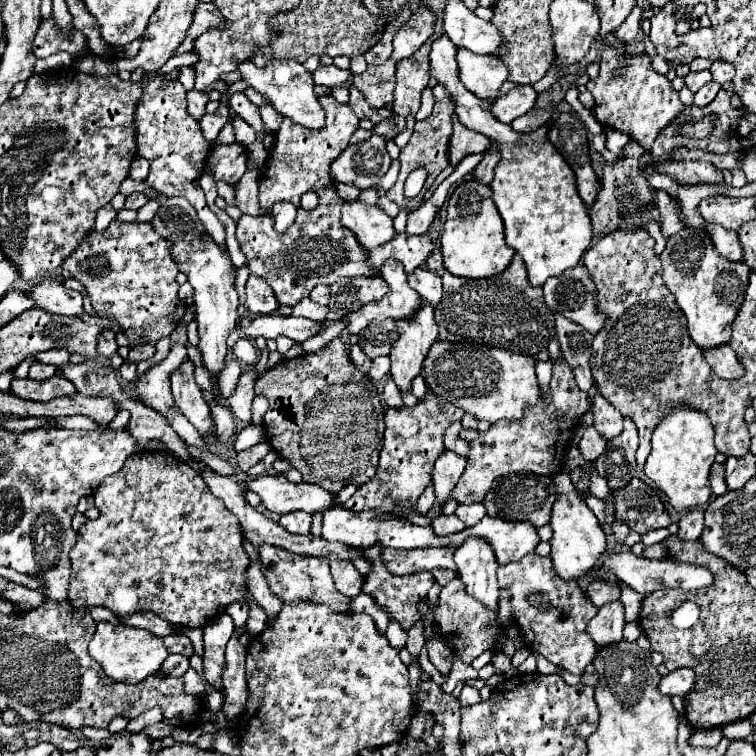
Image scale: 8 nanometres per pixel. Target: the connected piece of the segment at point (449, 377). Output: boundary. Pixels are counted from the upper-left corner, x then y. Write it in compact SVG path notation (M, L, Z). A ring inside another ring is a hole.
M436 341L422 367L426 385L446 401L472 413L476 419L496 423L500 419L518 421L526 407L540 401L540 387L534 373L536 357L502 351L474 343Z

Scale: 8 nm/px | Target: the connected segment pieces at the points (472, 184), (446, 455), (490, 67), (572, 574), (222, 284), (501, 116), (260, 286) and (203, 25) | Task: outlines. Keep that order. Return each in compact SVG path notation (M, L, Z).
M476 179L456 185L446 203L446 221L440 237L442 243L442 261L446 271L460 277L482 279L502 273L514 257L514 249L506 245L504 223L492 201L490 185L484 185Z
M444 451L438 457L438 461L434 463L432 485L434 485L436 501L440 505L444 505L450 499L450 493L456 487L460 475L464 473L464 467L466 467L466 459L458 453L452 453L452 451Z
M458 49L456 63L464 87L480 99L494 97L498 87L508 79L506 65L494 55L474 55L472 51Z
M568 473L554 475L554 485L556 485L556 501L554 501L550 523L548 523L552 527L550 559L552 559L554 571L568 581L568 579L578 579L586 575L586 571L598 565L598 557L606 549L606 535L602 527L598 525L598 519L592 513L592 509L584 503L580 493L574 489Z
M200 235L200 239L178 241L174 243L174 263L188 277L188 283L194 289L194 305L196 305L196 323L200 333L200 351L204 365L210 373L218 375L222 369L222 361L226 357L226 339L238 321L238 291L234 287L234 265L226 253L226 249L212 241L210 235Z
M522 85L514 91L510 91L508 95L500 97L494 105L492 105L492 115L502 121L502 123L512 123L514 119L526 115L532 105L536 101L536 91L530 85Z
M254 275L246 281L246 307L252 315L264 315L278 309L278 301L266 283Z
M198 1L198 7L194 11L194 19L190 23L190 31L186 31L186 35L190 39L196 39L198 35L202 35L210 27L222 27L222 15L214 7L214 3Z

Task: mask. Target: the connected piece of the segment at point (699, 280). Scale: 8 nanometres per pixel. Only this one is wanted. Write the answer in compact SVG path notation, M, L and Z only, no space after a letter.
M684 227L666 241L666 249L660 255L664 285L674 293L678 307L688 319L688 335L698 347L716 347L730 341L730 325L738 313L740 303L748 287L750 269L746 263L734 263L722 259L710 243L710 235L702 227Z

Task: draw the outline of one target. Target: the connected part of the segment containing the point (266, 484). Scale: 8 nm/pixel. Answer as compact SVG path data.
M258 475L256 479L248 479L242 483L248 491L260 495L262 505L274 513L290 513L290 511L306 511L314 513L326 509L330 505L330 493L318 485L294 485L284 475Z

